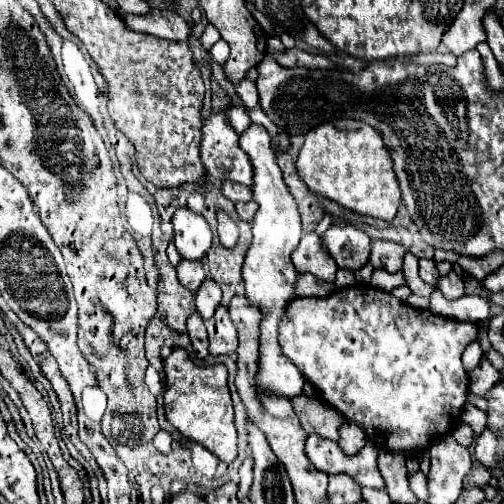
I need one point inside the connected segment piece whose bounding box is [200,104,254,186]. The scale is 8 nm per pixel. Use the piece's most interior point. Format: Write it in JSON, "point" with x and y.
{"point":[219,151]}

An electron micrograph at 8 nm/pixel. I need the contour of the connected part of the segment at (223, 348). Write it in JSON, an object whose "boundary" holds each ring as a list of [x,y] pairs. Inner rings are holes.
{"boundary":[[[218,306],[216,314],[210,320],[206,320],[206,330],[208,330],[208,340],[210,340],[208,350],[212,356],[236,352],[238,334],[224,306]]]}

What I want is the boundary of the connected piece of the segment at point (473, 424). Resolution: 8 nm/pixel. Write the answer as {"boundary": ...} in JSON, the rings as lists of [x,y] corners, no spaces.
{"boundary":[[[466,404],[464,406],[464,412],[462,412],[462,418],[460,418],[462,424],[468,424],[470,428],[474,428],[474,434],[482,434],[482,430],[486,428],[486,414],[478,408],[474,408],[472,404]]]}

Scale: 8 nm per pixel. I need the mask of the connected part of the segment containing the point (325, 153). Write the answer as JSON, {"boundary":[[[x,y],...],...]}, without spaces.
{"boundary":[[[340,118],[312,128],[304,138],[306,140],[298,152],[296,168],[300,180],[310,192],[334,200],[342,208],[362,216],[372,216],[386,222],[396,216],[400,206],[398,180],[392,170],[390,154],[382,144],[382,136],[370,124]]]}

